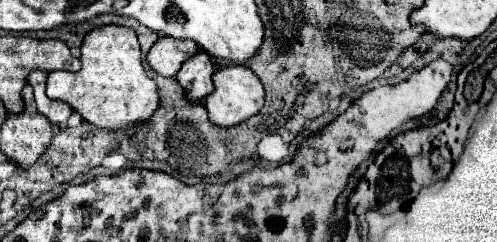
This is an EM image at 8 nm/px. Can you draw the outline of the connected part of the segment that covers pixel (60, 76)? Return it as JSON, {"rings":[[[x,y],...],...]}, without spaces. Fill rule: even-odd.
{"rings":[[[101,26],[85,34],[81,44],[81,70],[55,70],[47,74],[47,94],[53,100],[63,100],[87,122],[97,128],[119,130],[135,122],[145,122],[157,110],[159,94],[141,64],[137,36],[127,26]]]}

